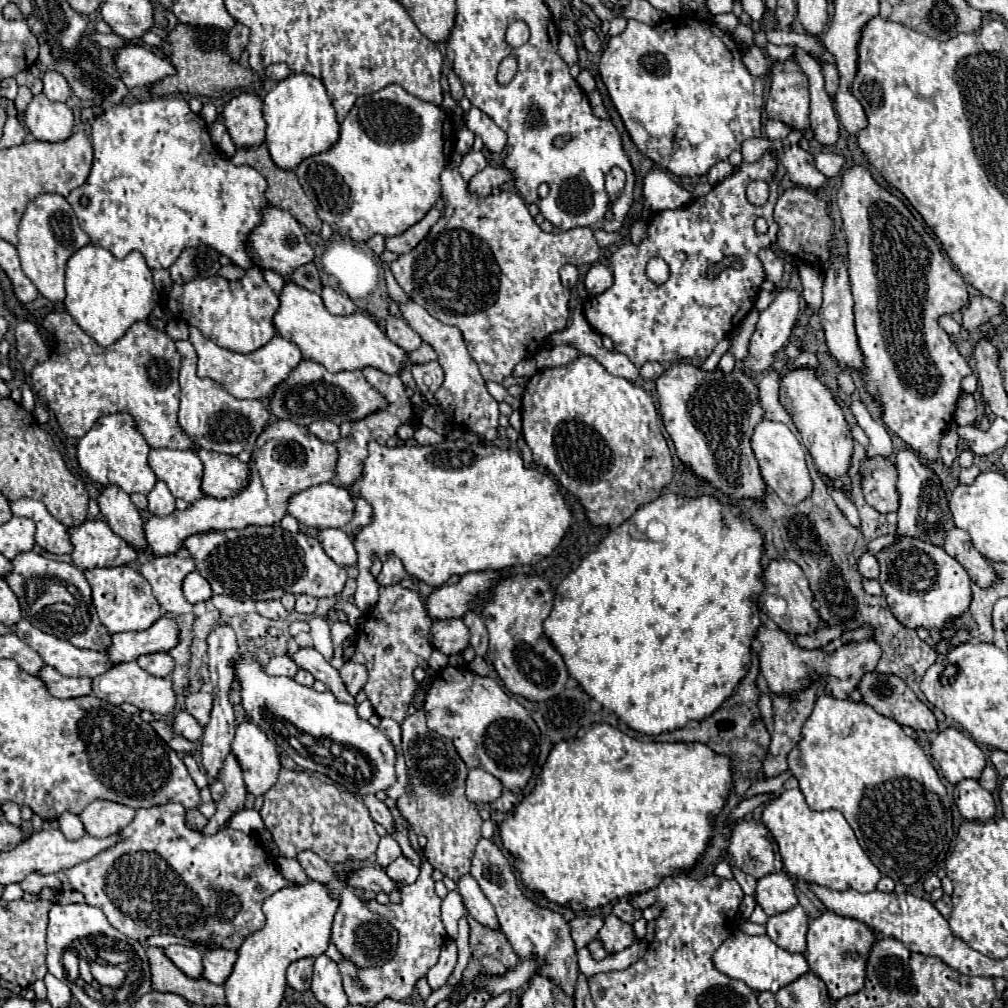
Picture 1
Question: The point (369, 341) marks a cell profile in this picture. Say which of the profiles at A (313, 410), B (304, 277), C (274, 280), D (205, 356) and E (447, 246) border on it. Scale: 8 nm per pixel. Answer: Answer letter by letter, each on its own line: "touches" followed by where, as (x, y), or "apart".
A: touches (331, 371)
B: touches (305, 288)
C: touches (282, 288)
D: touches (292, 343)
E: apart

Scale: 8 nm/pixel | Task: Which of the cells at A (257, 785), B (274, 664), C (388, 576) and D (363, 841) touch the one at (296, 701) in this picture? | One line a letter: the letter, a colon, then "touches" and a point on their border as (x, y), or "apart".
A: touches (265, 734)
B: touches (276, 675)
C: apart
D: touches (350, 792)

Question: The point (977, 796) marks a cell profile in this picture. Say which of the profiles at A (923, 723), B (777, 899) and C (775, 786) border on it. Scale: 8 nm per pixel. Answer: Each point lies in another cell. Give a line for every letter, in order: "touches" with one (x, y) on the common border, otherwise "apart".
A: apart
B: apart
C: apart

